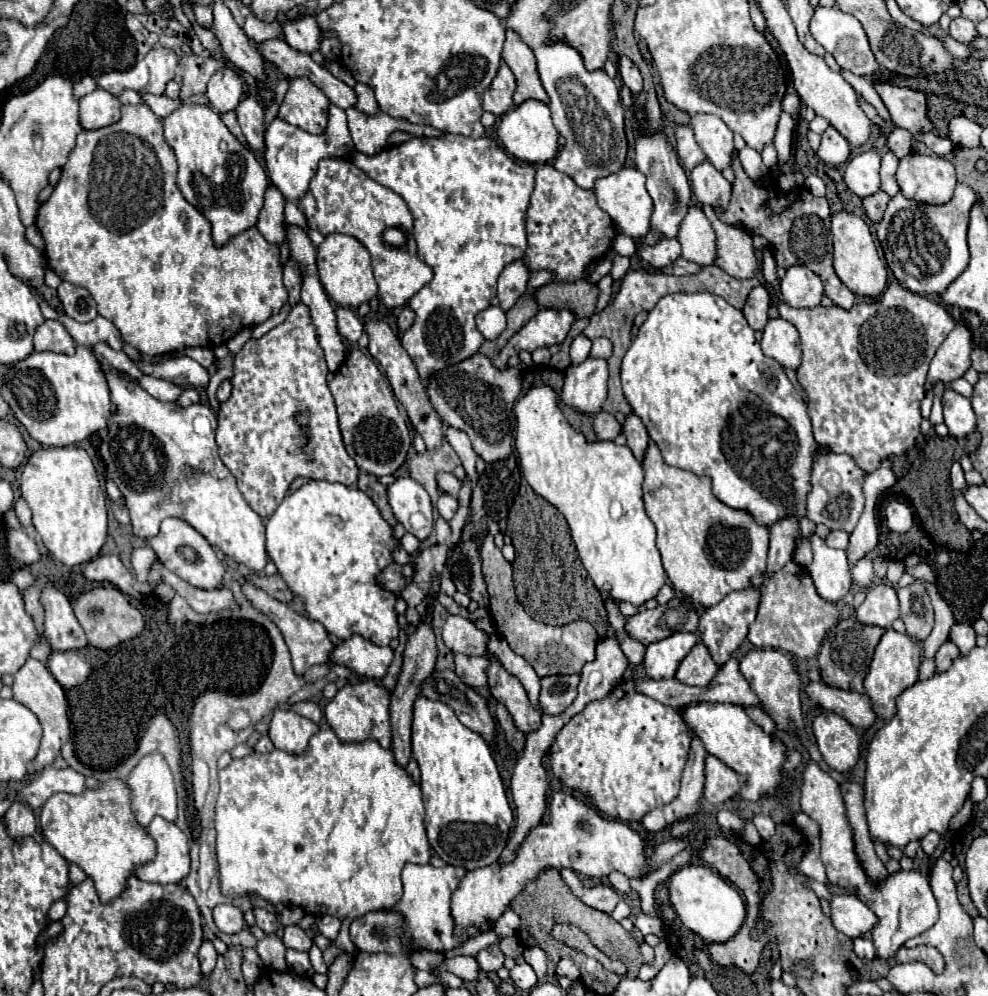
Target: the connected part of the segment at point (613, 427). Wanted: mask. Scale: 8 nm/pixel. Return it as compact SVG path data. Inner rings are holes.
M599 412L593 418L593 430L595 430L595 440L615 440L615 436L619 436L621 432L621 426L613 414Z

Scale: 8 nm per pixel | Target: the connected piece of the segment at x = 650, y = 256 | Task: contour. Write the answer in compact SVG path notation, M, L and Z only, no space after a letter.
M675 238L661 240L655 246L643 246L641 240L637 240L635 244L637 244L637 250L639 250L639 256L655 268L667 268L681 256L681 244Z

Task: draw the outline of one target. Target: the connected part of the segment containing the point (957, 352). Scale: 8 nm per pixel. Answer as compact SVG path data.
M957 324L931 360L925 392L931 392L937 382L943 382L947 386L951 380L963 378L963 374L969 368L971 368L971 332L963 324Z

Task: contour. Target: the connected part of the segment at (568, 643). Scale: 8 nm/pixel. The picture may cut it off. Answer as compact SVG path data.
M487 534L479 548L483 580L487 584L491 596L491 618L495 622L497 632L507 640L511 650L525 658L537 672L539 678L553 676L553 674L579 674L583 664L595 660L595 646L597 646L597 632L595 628L585 622L577 620L561 628L553 628L541 622L535 622L529 614L525 614L523 606L517 602L513 578L511 578L511 564L503 558L501 550L493 544L493 536Z

